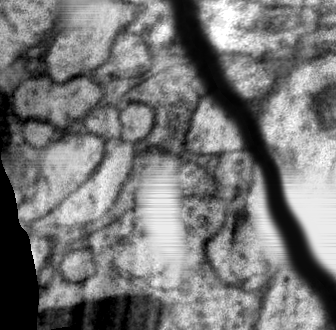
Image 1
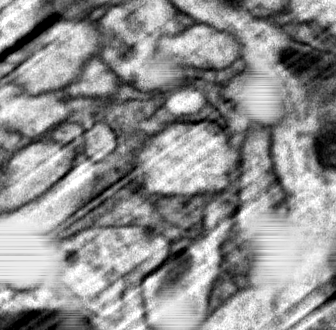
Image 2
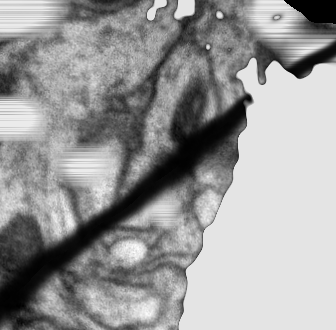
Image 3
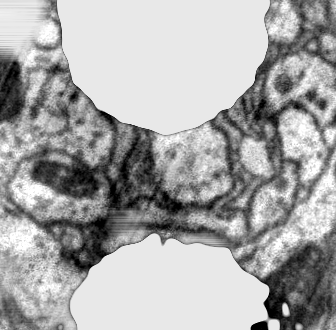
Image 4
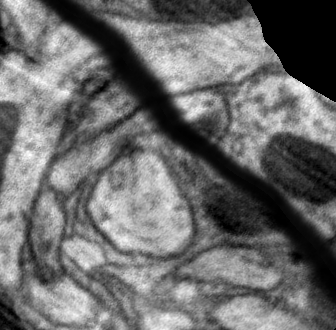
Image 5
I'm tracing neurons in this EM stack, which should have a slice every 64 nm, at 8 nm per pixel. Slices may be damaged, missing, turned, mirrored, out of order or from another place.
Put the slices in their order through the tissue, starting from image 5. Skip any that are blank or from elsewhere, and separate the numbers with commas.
5, 4, 3, 2, 1

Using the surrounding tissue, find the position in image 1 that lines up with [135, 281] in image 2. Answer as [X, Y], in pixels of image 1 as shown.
[196, 249]

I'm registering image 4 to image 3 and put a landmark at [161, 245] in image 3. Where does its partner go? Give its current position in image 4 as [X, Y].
[237, 123]

